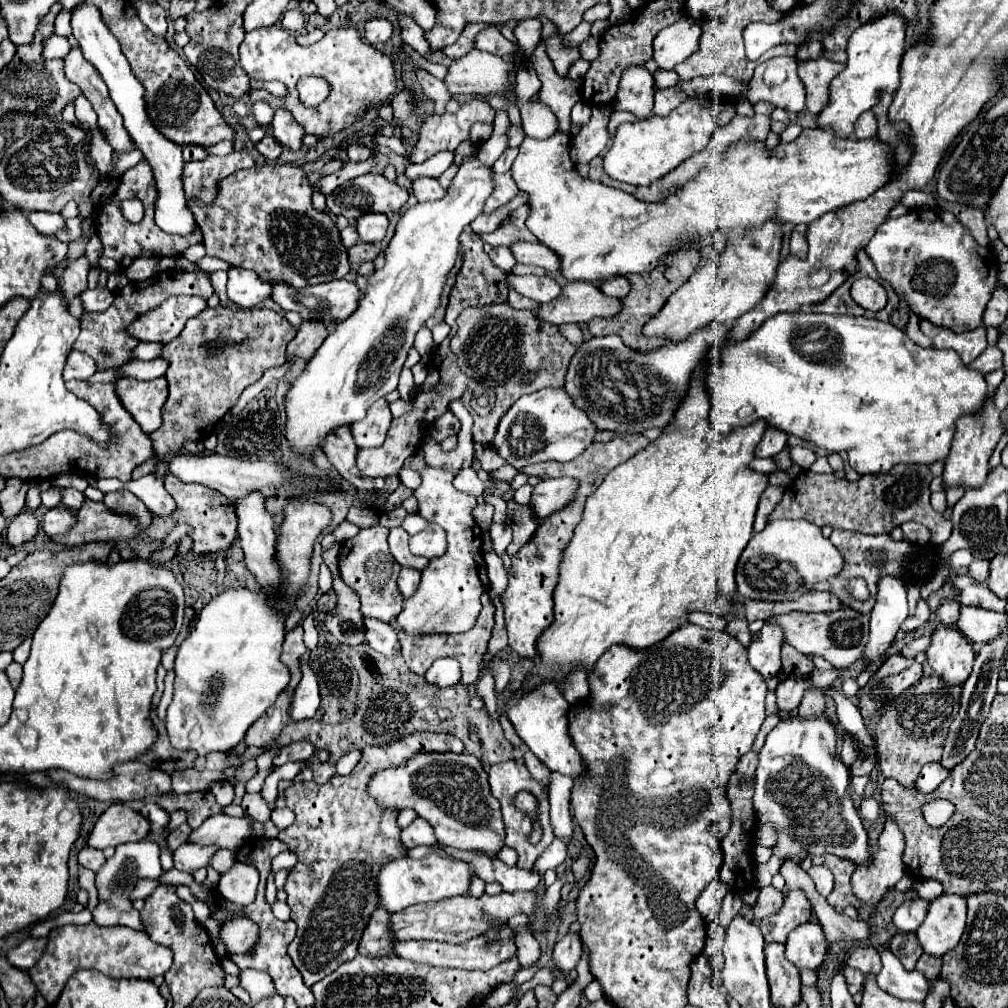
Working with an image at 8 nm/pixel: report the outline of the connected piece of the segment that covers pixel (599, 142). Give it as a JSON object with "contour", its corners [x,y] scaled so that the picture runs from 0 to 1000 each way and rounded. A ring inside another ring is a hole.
{"contour":[[[588,105],[586,119],[576,127],[572,135],[568,135],[566,141],[566,159],[570,163],[586,161],[590,155],[594,155],[604,141],[602,121],[606,115],[606,105]]]}

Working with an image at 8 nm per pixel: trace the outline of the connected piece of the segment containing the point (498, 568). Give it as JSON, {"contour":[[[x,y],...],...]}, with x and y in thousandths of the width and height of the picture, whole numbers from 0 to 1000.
{"contour":[[[481,546],[481,548],[479,548],[479,556],[481,556],[483,569],[485,569],[485,577],[487,577],[485,589],[497,591],[497,589],[501,587],[501,579],[503,579],[501,562],[499,562],[497,554],[491,550],[491,546]]]}

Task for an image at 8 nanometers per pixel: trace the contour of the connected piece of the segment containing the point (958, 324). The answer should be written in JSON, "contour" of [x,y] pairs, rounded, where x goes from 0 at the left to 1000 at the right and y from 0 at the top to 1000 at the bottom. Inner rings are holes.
{"contour":[[[906,206],[890,218],[878,218],[858,244],[858,250],[870,272],[900,298],[906,310],[945,329],[973,323],[973,310],[977,310],[985,286],[991,282],[987,252],[973,246],[961,226],[943,210],[932,206]]]}

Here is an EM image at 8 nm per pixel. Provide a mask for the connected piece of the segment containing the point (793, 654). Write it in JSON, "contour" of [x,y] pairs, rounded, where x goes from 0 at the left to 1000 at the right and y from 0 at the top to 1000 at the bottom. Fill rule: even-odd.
{"contour":[[[777,639],[775,643],[775,657],[777,657],[777,663],[795,663],[795,669],[801,671],[807,667],[807,655],[795,647],[791,647],[789,643],[785,643],[783,639]]]}

